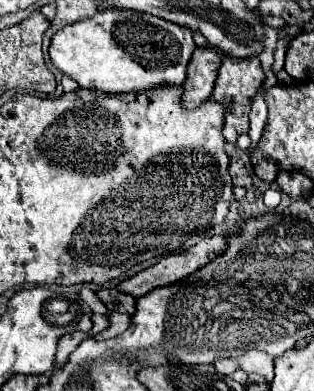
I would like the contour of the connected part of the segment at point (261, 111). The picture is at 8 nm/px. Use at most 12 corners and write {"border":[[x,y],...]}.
{"border":[[257,96],[251,108],[251,144],[247,148],[249,156],[257,146],[265,122],[267,104],[263,96]]}

